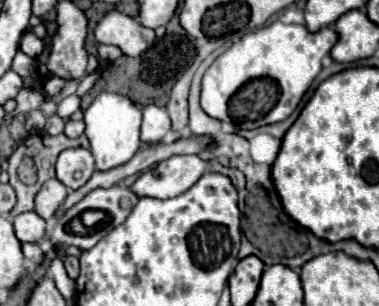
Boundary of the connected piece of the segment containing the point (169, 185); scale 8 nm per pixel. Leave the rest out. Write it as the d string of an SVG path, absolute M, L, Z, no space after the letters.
M197 154L171 156L157 164L153 170L143 172L131 190L137 196L173 198L189 190L209 168L209 162Z

